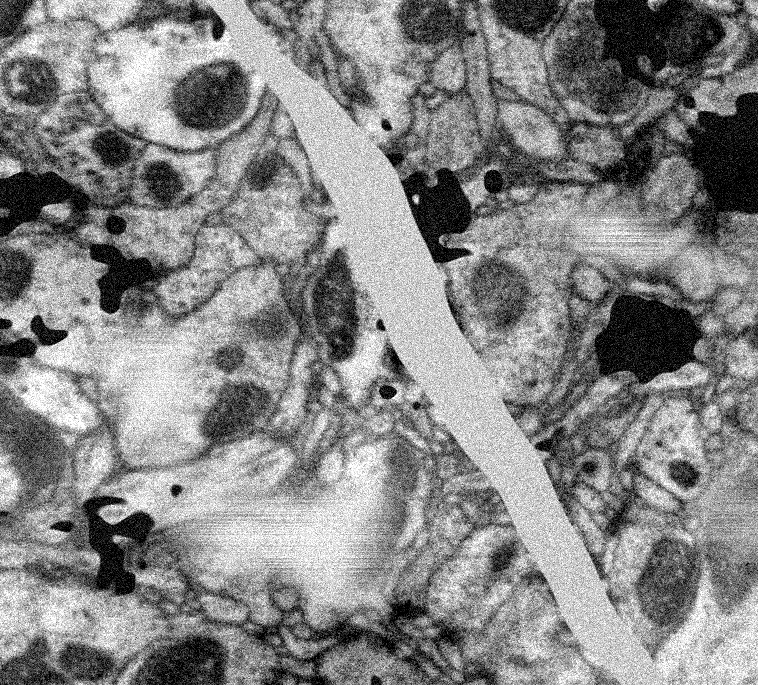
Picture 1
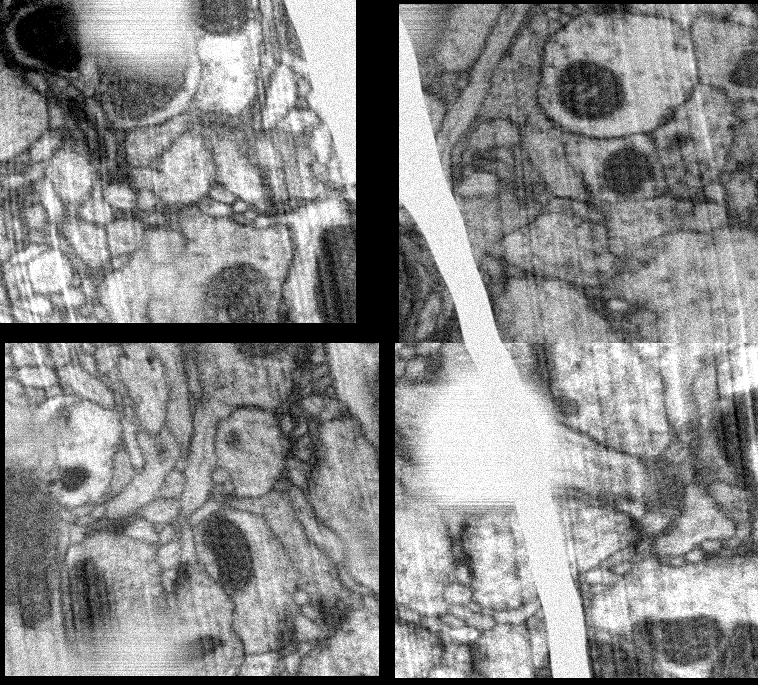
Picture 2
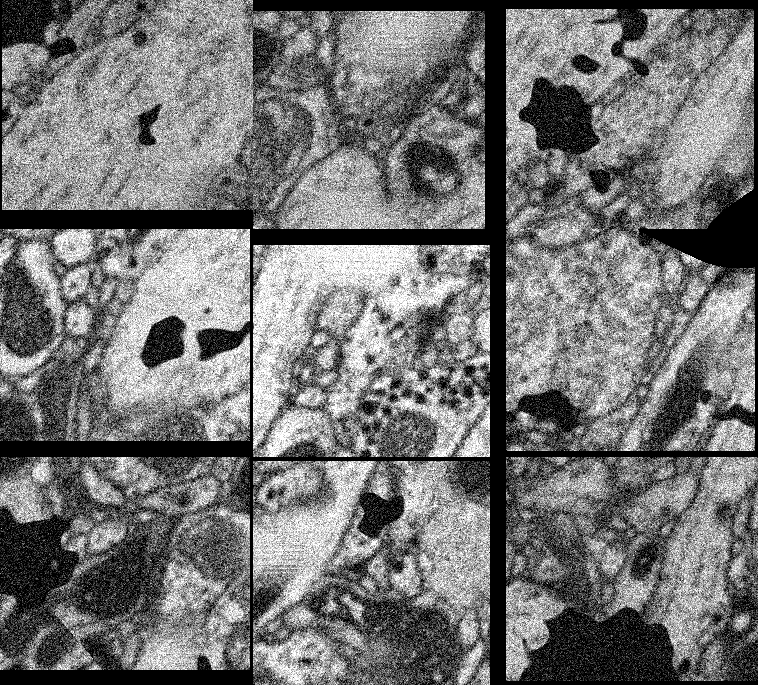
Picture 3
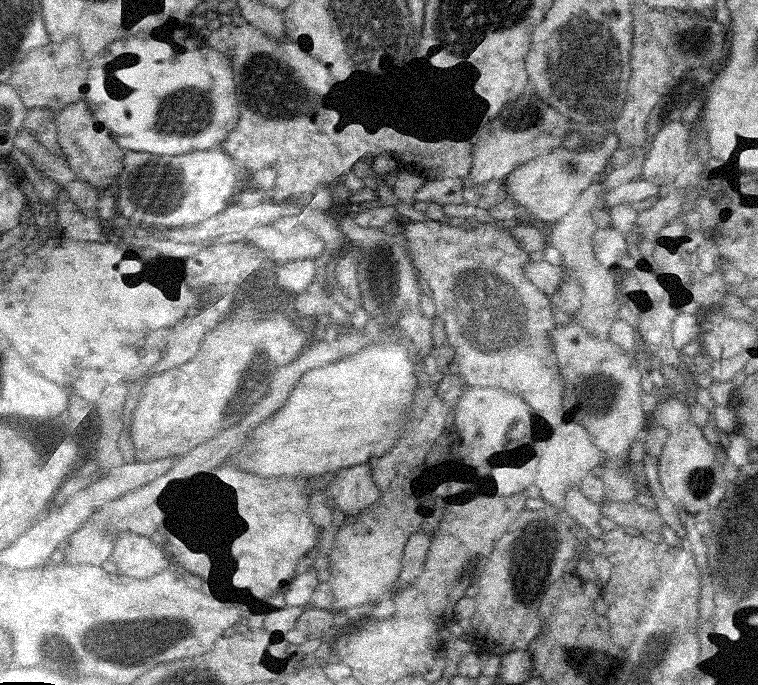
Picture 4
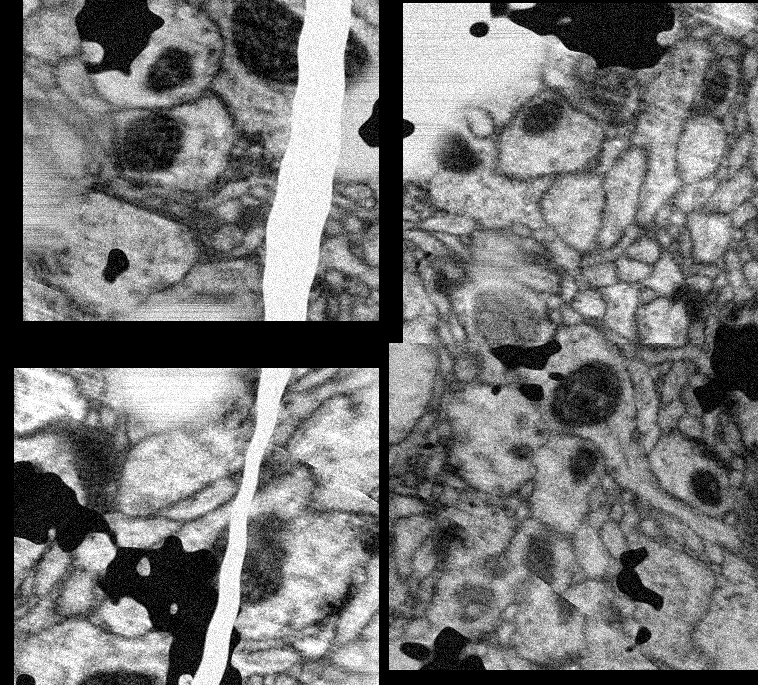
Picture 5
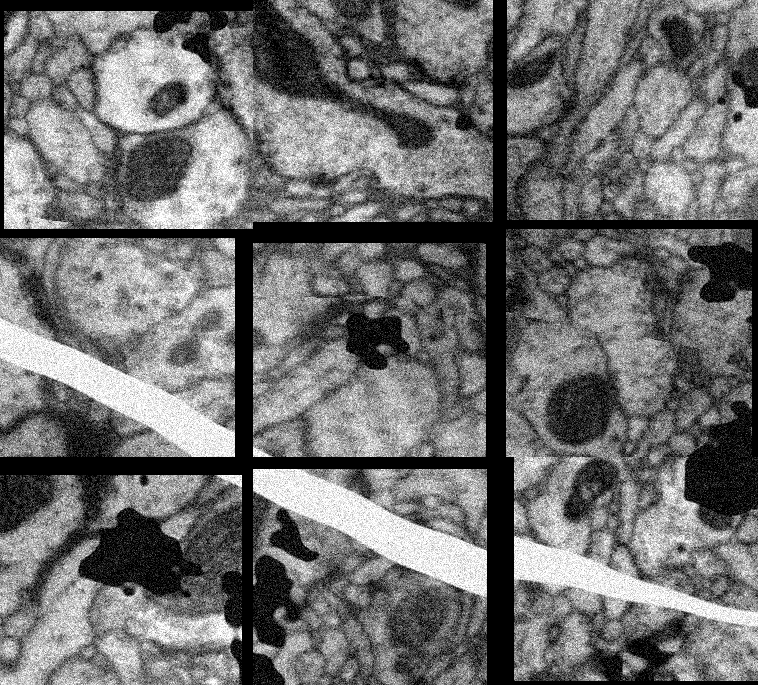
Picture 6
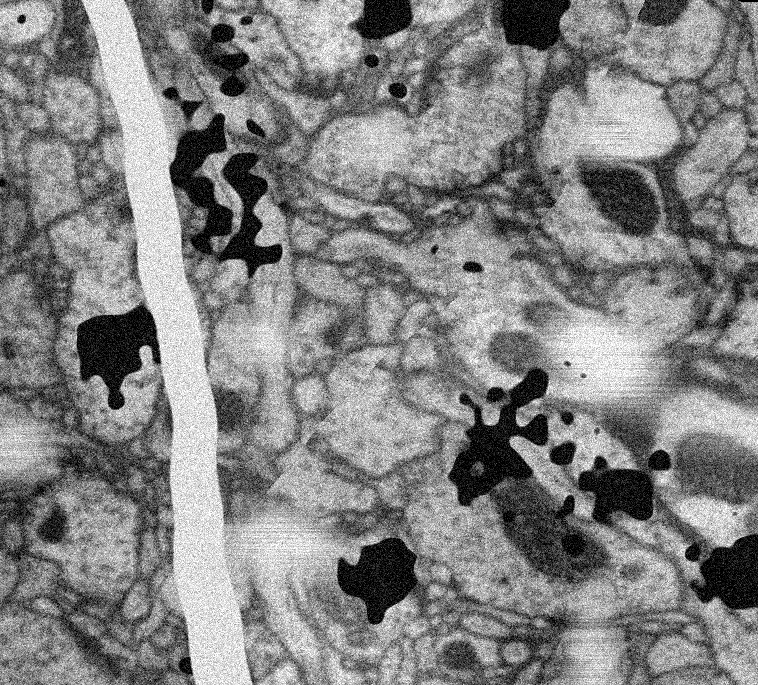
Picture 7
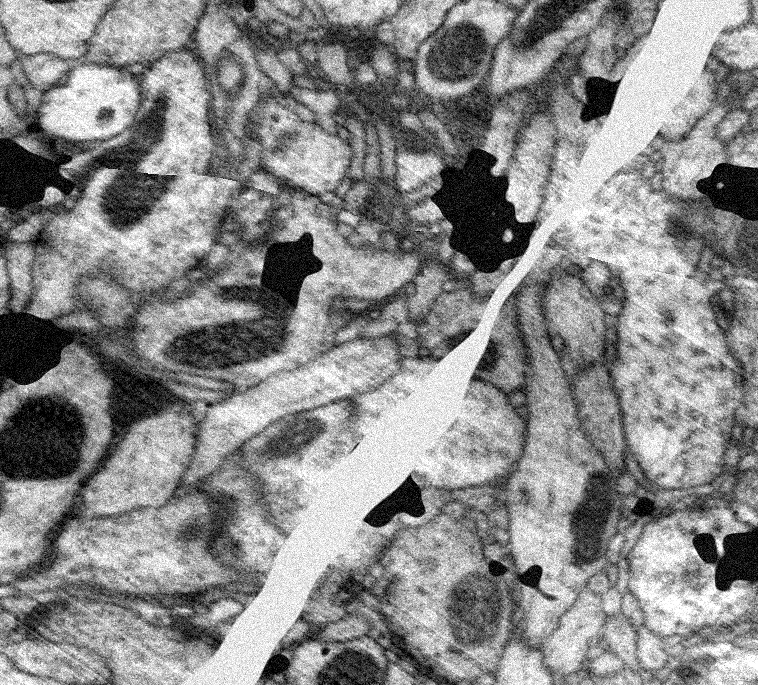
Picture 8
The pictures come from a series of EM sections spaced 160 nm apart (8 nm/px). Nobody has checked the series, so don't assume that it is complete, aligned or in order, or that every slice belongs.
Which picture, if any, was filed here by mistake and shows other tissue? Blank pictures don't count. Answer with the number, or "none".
3

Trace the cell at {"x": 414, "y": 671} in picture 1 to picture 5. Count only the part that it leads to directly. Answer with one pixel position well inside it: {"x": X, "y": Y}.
{"x": 486, "y": 563}

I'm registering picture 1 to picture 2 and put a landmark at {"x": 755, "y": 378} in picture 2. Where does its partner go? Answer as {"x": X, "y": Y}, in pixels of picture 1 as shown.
{"x": 35, "y": 399}

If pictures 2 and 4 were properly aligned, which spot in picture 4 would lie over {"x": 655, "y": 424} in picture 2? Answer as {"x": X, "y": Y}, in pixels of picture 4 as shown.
{"x": 154, "y": 426}

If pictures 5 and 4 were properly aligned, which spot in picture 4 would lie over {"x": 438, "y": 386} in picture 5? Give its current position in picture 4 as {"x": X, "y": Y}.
{"x": 438, "y": 393}

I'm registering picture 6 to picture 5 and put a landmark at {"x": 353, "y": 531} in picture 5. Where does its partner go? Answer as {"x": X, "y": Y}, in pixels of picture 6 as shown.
{"x": 306, "y": 529}

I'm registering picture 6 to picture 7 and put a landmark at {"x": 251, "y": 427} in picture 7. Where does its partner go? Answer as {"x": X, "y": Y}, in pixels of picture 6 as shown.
{"x": 547, "y": 429}

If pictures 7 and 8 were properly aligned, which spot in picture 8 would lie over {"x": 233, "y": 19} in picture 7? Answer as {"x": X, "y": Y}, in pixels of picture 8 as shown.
{"x": 501, "y": 7}

